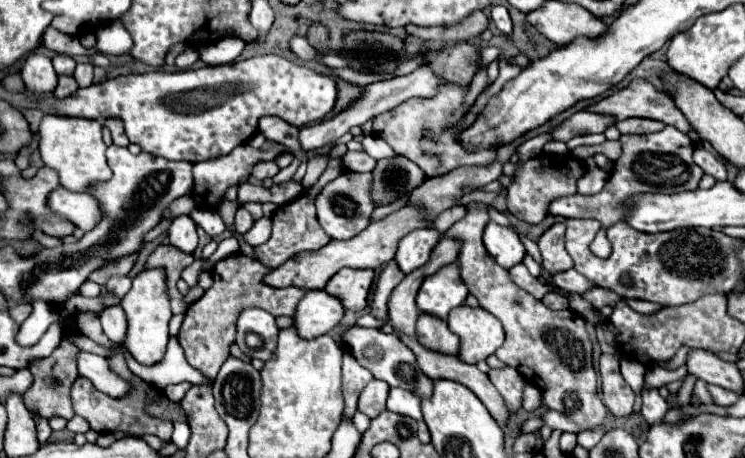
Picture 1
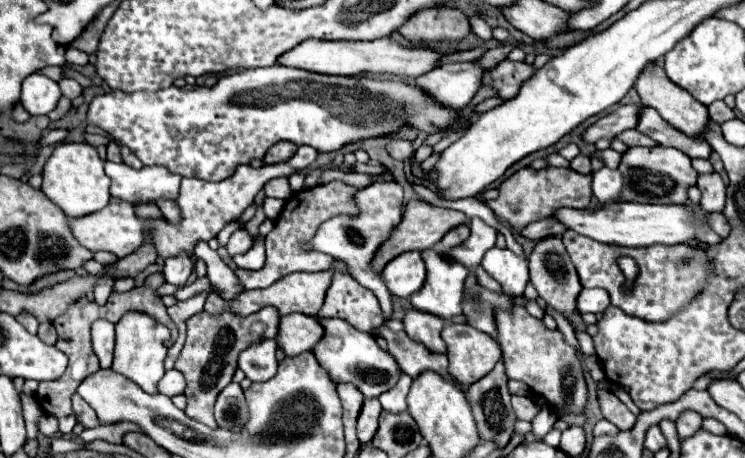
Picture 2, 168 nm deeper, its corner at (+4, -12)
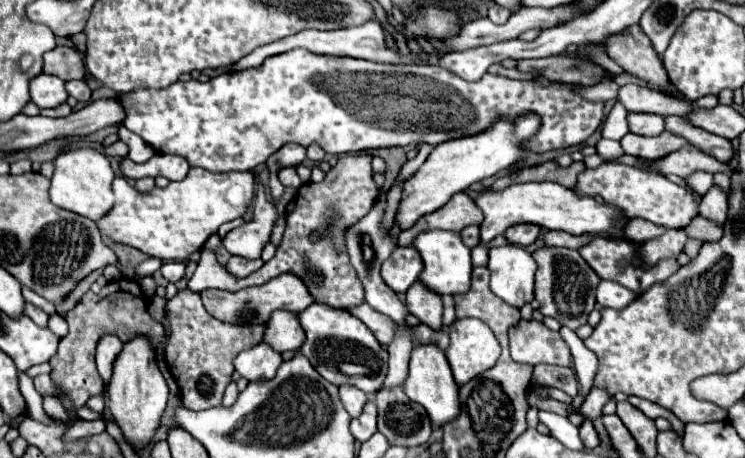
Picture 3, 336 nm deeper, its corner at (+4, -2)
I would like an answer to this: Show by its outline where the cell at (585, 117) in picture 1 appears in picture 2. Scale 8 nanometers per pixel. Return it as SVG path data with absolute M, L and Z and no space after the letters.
M636 104L620 106L620 108L614 110L612 114L602 116L598 122L594 122L592 126L588 126L586 132L584 132L584 136L582 136L582 140L588 142L588 144L596 144L600 138L612 140L612 138L616 138L620 132L624 132L624 130L636 126L638 112L640 112L640 106L636 106Z

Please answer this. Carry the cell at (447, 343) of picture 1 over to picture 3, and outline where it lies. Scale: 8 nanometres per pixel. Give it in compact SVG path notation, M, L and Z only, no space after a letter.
M420 280L406 292L406 306L432 330L442 330L442 298L440 294L432 294L432 290L424 290Z

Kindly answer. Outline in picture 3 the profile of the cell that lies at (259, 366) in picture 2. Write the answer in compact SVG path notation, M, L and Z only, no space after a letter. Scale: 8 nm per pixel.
M260 342L258 346L240 352L234 358L234 368L236 372L246 378L248 382L258 382L258 380L272 380L276 376L278 366L282 364L282 356L274 352L268 344Z

